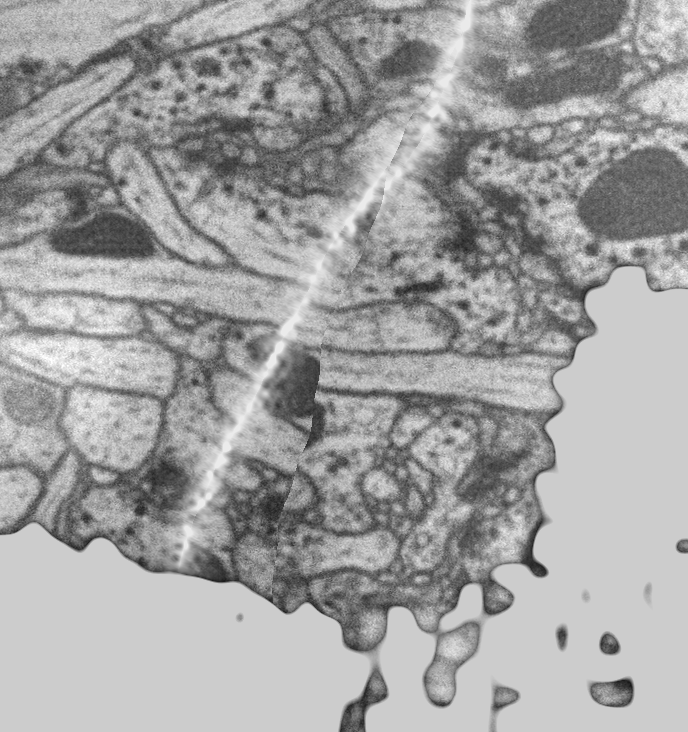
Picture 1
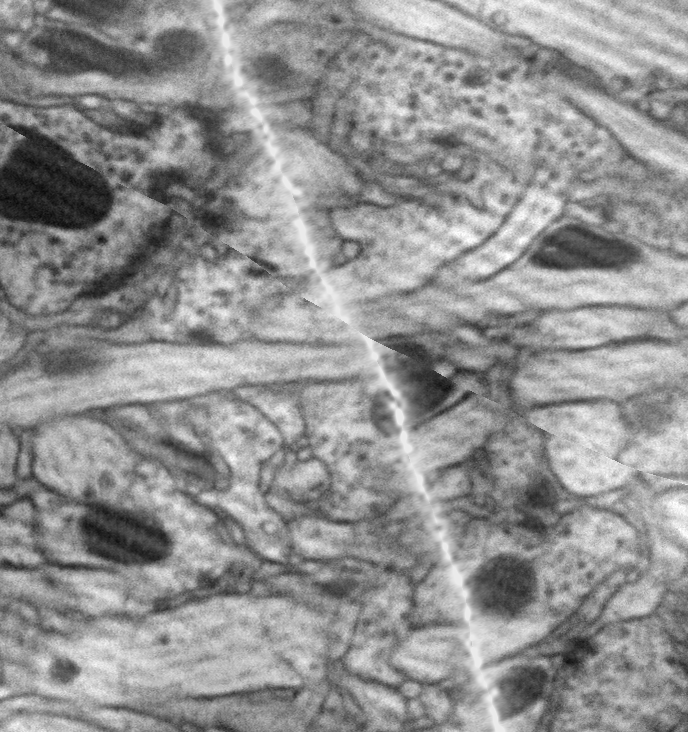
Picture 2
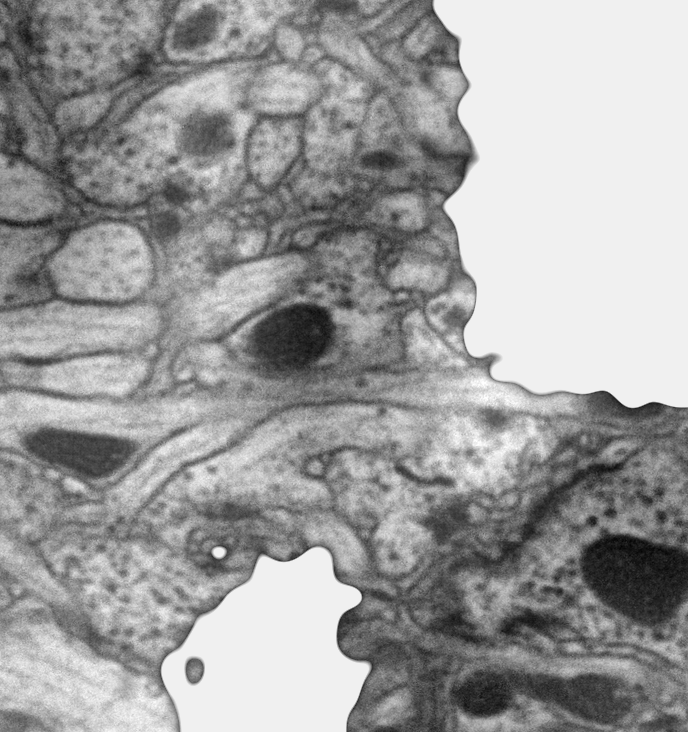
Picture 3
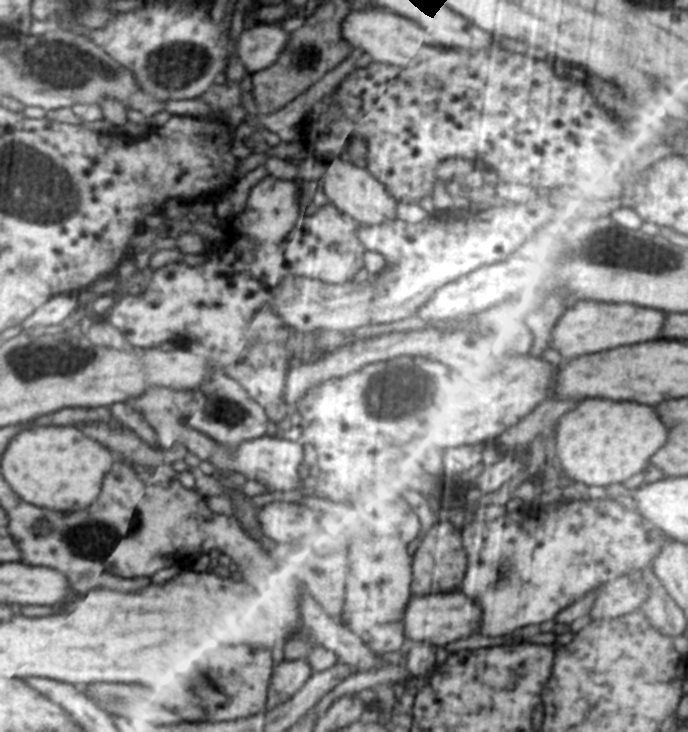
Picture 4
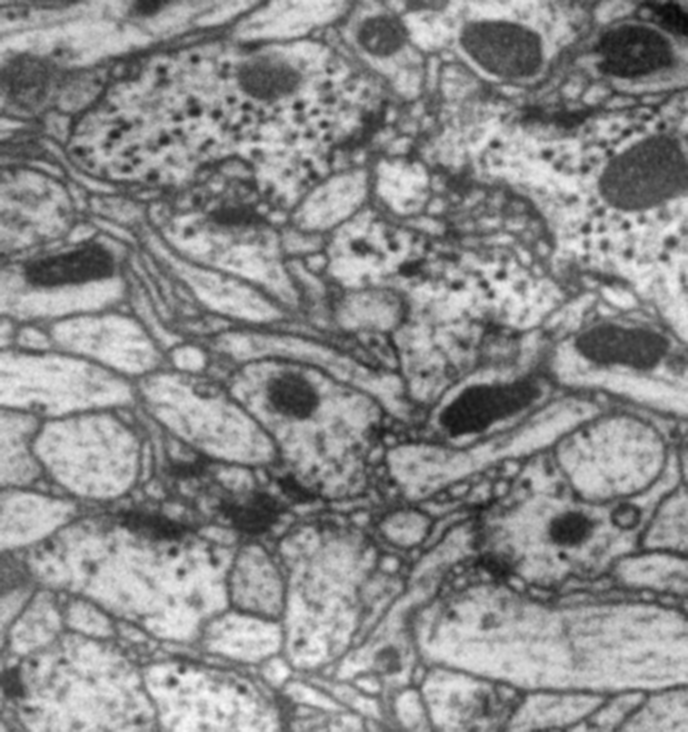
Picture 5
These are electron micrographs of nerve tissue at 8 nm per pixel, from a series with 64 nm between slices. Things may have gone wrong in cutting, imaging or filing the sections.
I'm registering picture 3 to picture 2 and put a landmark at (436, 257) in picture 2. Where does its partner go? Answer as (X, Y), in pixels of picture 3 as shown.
(232, 454)

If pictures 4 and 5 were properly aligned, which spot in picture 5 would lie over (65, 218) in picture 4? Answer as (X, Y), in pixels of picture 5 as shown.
(611, 204)

